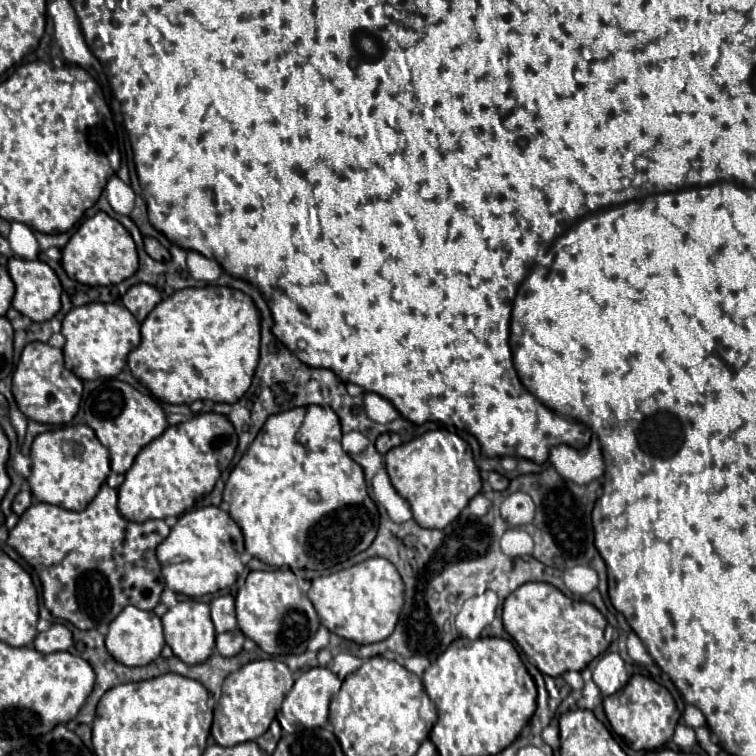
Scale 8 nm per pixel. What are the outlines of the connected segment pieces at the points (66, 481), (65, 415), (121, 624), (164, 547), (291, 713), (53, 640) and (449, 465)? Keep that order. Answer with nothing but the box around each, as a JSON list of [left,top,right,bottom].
[[28,424,110,510],[12,342,82,424],[106,606,164,666],[156,506,244,598],[276,666,342,734],[34,624,72,654],[386,430,480,528]]

